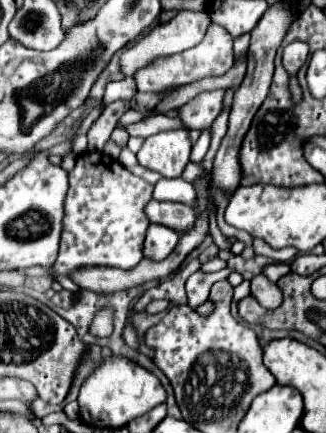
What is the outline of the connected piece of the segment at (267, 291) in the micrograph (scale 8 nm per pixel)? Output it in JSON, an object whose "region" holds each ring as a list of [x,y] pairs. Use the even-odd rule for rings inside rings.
{"region":[[[265,275],[253,277],[253,295],[265,309],[277,309],[283,303],[283,293],[277,283],[269,281]]]}

